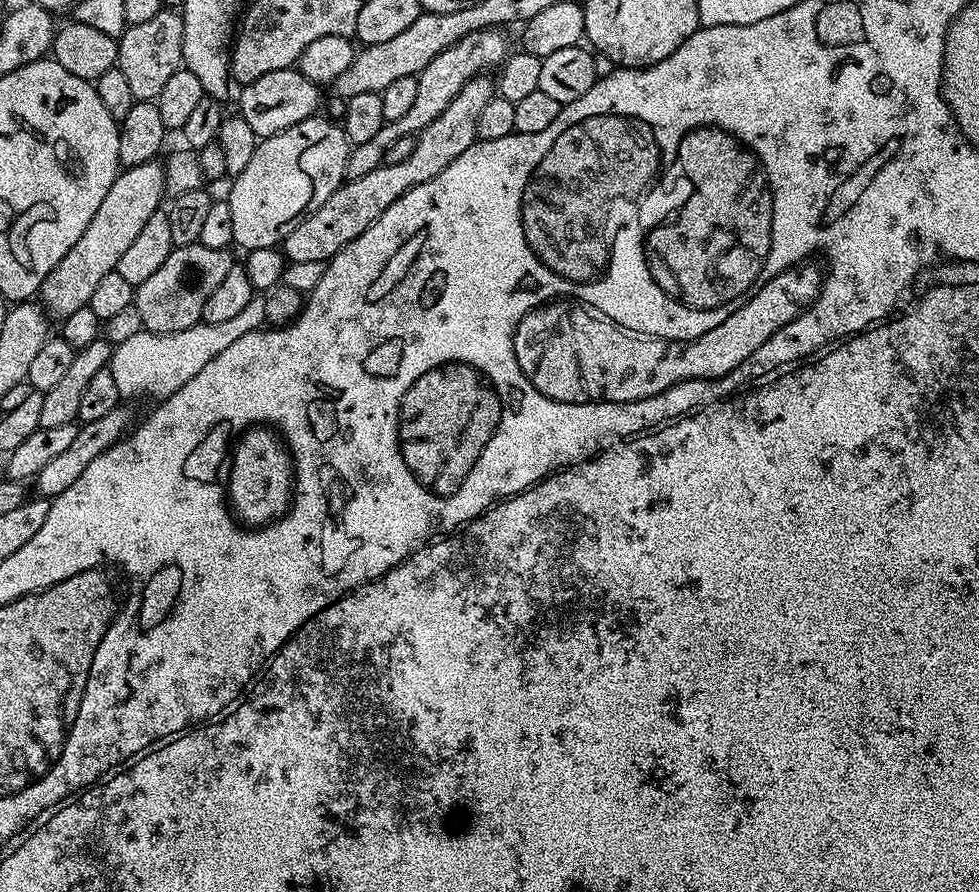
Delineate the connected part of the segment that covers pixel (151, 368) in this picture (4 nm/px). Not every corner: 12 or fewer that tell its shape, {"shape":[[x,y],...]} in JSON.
{"shape":[[259,307],[226,322],[139,332],[112,349],[121,401],[174,394],[257,331]]}

